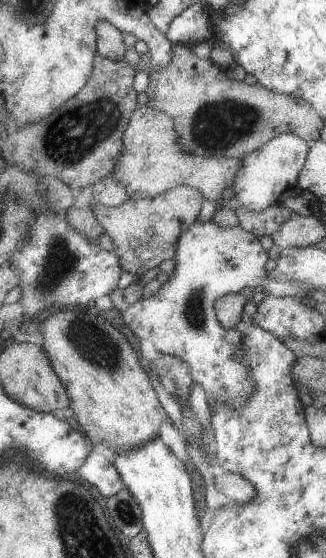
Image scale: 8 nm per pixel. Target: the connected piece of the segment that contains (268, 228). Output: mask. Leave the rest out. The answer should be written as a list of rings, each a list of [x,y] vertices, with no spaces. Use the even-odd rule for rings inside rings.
[[[282,203],[272,205],[259,212],[238,207],[236,212],[239,216],[240,226],[259,238],[261,236],[272,237],[281,230],[285,221],[295,216],[295,212],[282,205]]]

